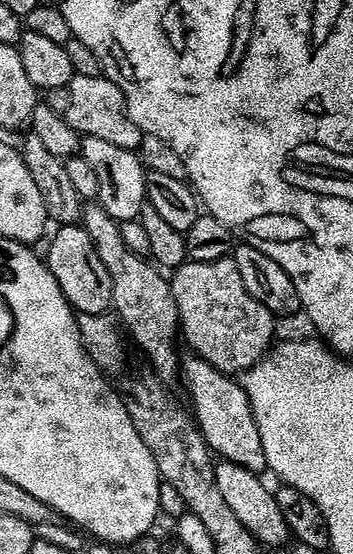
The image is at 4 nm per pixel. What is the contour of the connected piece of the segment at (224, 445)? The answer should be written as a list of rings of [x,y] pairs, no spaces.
[[[193,354],[181,361],[180,380],[182,384],[186,383],[186,392],[194,407],[192,419],[202,431],[211,453],[228,462],[236,462],[236,466],[244,466],[259,474],[265,473],[264,442],[241,383],[233,375],[216,370],[216,366],[204,362],[202,356]]]

